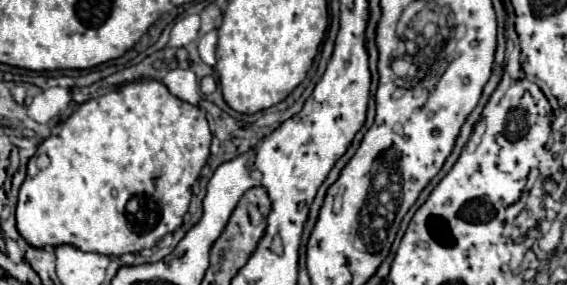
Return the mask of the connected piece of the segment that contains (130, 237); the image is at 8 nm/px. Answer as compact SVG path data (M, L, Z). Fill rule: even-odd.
M150 80L150 82L138 82L138 84L126 84L120 90L114 90L110 94L98 96L98 100L88 100L84 102L68 120L64 120L58 128L56 134L48 136L40 146L38 152L28 162L28 172L26 172L26 180L22 182L20 188L20 198L18 198L18 206L16 206L16 226L20 236L30 244L30 246L74 246L80 248L84 252L96 252L96 254L104 254L104 256L122 256L122 254L138 254L142 250L150 250L154 248L168 232L174 232L176 228L180 228L184 214L188 212L188 204L192 198L192 186L200 176L202 166L206 164L208 156L210 156L210 128L208 128L208 120L206 114L198 108L192 106L188 102L178 100L176 96L172 96L168 92L168 88L162 82Z

